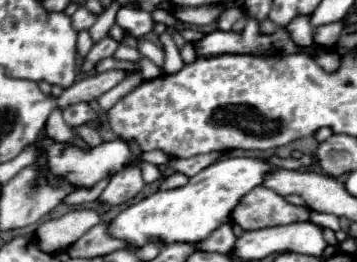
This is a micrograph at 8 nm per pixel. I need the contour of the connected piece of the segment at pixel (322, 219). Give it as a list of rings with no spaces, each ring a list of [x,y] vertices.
[[[307,207],[307,209],[309,209],[311,221],[314,222],[315,224],[323,228],[330,228],[334,232],[337,232],[341,229],[341,225],[338,217],[331,214],[315,211],[310,207]]]

